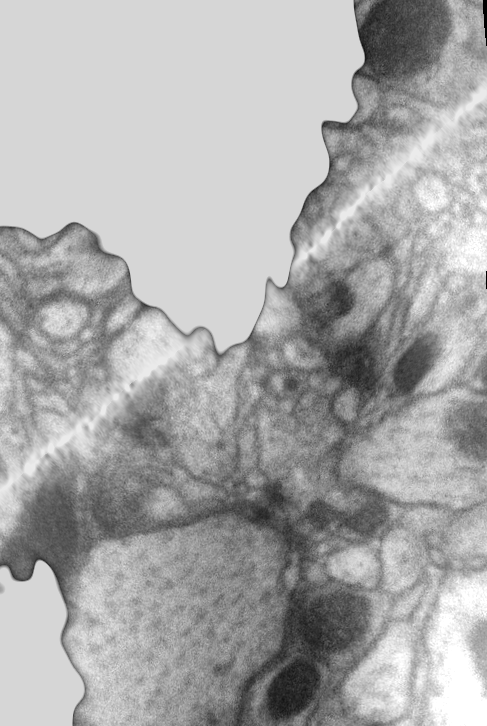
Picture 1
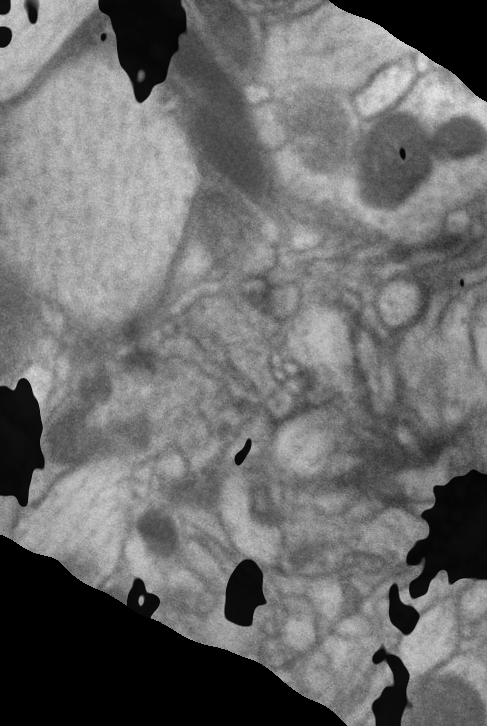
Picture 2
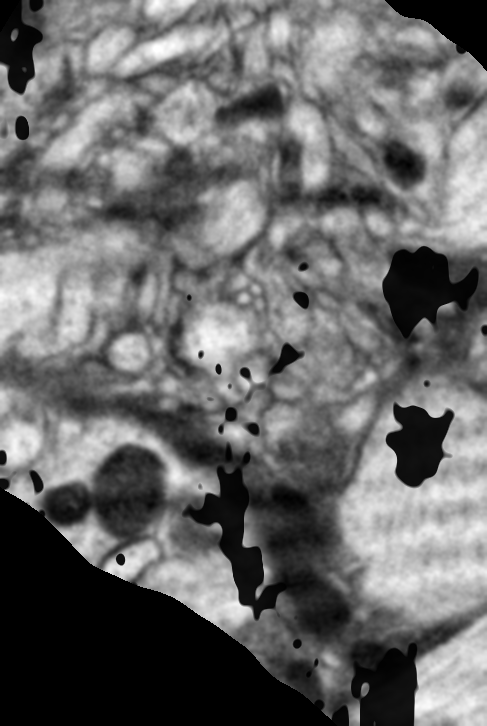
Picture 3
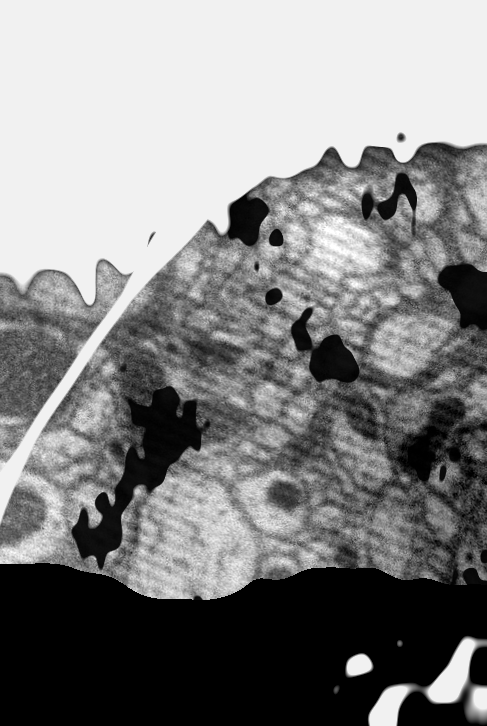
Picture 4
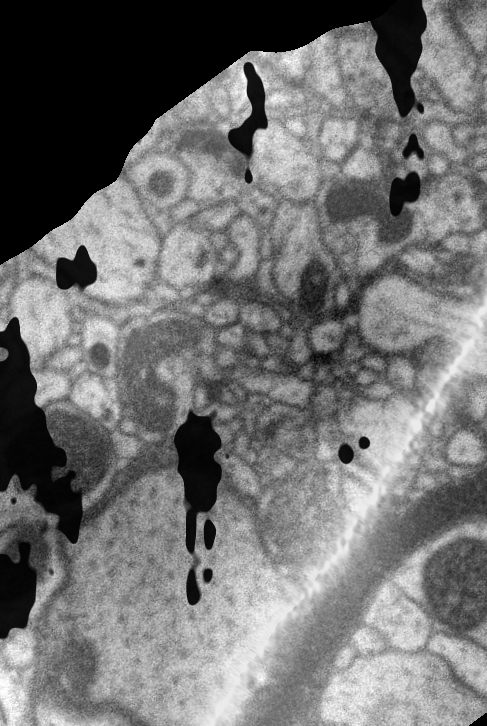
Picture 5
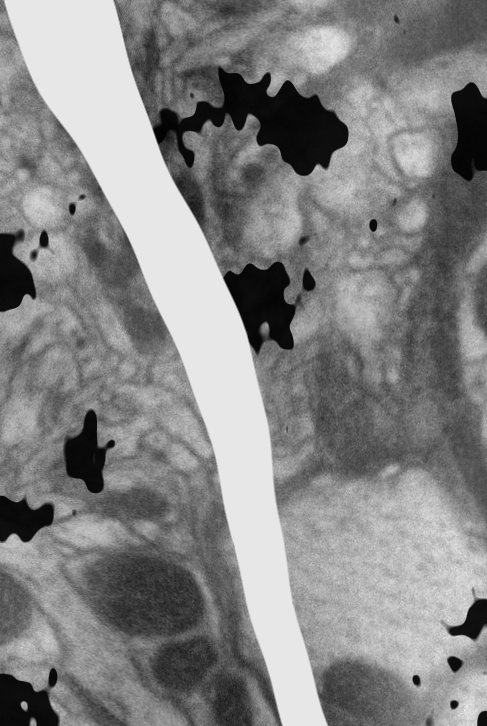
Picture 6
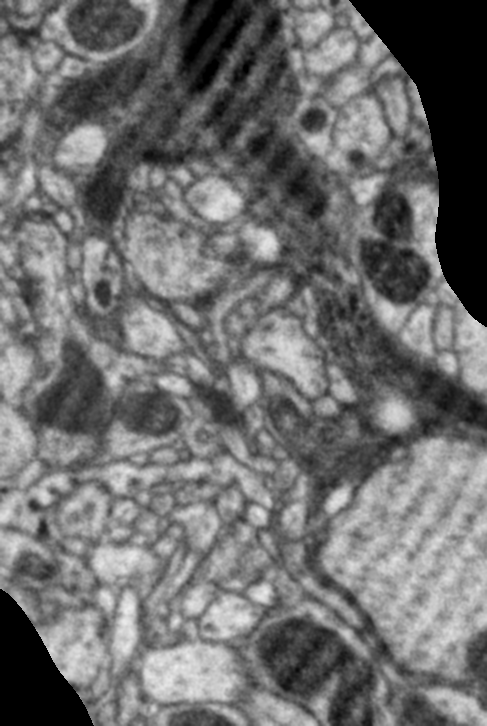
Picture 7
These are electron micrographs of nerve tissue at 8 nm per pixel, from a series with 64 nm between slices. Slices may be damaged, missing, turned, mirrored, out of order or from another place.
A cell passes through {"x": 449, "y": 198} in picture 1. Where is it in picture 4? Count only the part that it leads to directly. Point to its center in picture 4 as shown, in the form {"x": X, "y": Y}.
{"x": 442, "y": 520}

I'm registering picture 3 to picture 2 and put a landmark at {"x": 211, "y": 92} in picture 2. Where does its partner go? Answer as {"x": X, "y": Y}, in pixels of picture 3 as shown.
{"x": 309, "y": 578}

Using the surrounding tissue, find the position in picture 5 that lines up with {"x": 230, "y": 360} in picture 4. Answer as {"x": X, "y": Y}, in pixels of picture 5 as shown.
{"x": 232, "y": 379}

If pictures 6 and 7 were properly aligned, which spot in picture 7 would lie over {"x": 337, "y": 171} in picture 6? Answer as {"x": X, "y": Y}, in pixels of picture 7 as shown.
{"x": 155, "y": 257}

